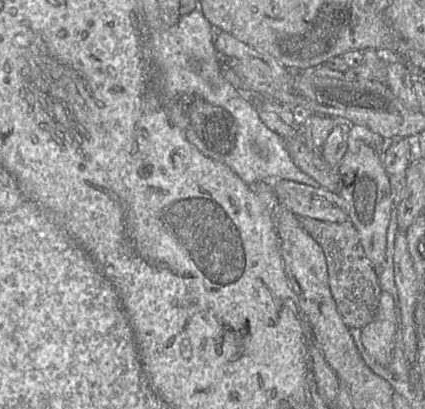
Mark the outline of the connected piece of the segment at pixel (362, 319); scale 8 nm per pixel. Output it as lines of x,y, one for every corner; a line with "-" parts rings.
297,217
301,227
319,244
324,253
331,295
342,321
348,328
363,328
376,314
381,290
377,272
365,255
354,226
349,220
335,223

